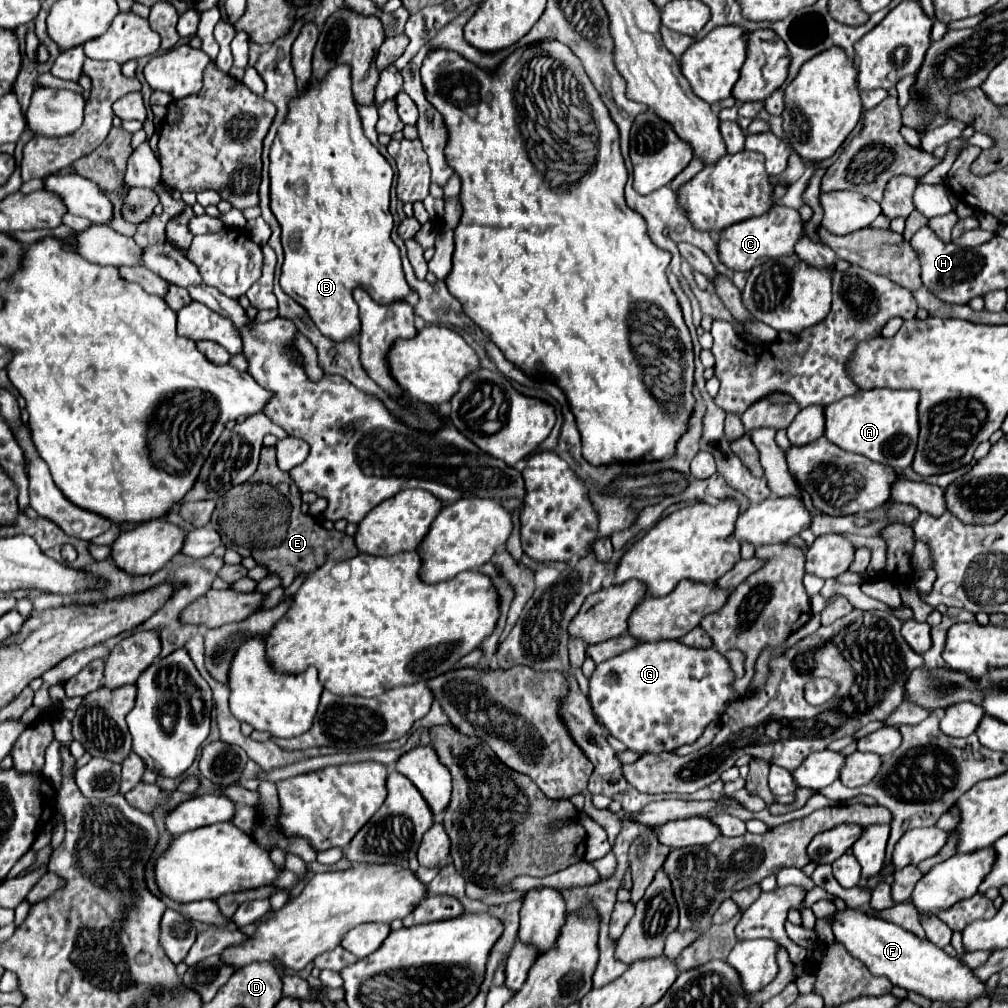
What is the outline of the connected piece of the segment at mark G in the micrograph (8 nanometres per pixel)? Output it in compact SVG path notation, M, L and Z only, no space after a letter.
M676 639L638 643L600 665L590 677L590 703L596 719L638 755L674 751L694 743L704 729L724 715L724 709L740 695L734 689L736 675L722 653L688 647Z

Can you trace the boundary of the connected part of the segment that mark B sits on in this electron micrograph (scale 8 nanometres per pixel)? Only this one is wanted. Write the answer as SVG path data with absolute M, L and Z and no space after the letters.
M336 65L336 69L330 69L322 81L312 81L306 89L298 91L288 103L286 119L270 149L270 209L282 227L282 247L286 255L280 287L308 311L322 335L332 341L344 341L358 335L356 341L362 367L382 389L392 397L398 397L402 391L388 373L386 353L394 339L414 337L416 327L414 309L406 301L398 301L410 293L410 287L404 279L398 247L390 239L392 213L388 203L394 171L362 131L362 121L352 97L350 71L348 65Z

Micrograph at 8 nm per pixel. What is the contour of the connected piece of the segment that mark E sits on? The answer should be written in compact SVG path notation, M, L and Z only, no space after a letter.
M262 447L262 455L260 455L260 465L256 469L256 473L242 485L232 487L224 497L218 499L216 511L212 513L212 527L220 531L222 535L222 543L228 549L238 551L242 557L252 555L258 563L268 565L270 573L278 573L282 577L282 587L288 587L296 575L300 573L310 573L314 569L318 569L320 565L324 565L326 561L348 561L352 557L358 555L356 543L350 535L340 533L336 529L328 529L322 527L314 517L310 515L302 515L300 511L300 489L298 485L292 481L292 477L284 471L278 469L276 465L276 451L274 447Z

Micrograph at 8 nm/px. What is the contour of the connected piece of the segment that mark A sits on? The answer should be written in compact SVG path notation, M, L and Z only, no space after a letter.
M870 389L858 391L826 407L826 437L842 447L844 451L864 455L872 461L884 463L896 471L904 471L912 465L918 445L918 403L920 393L916 391L894 391L894 389Z

